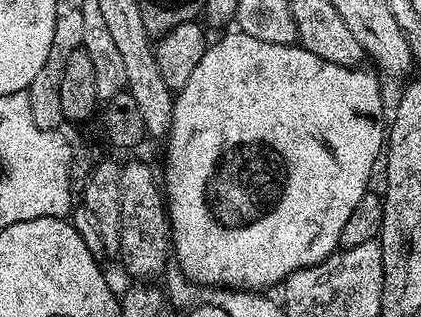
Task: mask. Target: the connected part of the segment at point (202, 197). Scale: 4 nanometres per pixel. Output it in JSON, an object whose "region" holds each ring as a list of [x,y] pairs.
{"region":[[[239,32],[228,34],[211,43],[198,68],[190,80],[175,95],[172,104],[172,128],[166,135],[168,155],[164,158],[162,170],[162,190],[166,195],[166,209],[170,219],[170,246],[174,258],[180,261],[179,271],[193,283],[208,288],[247,288],[253,292],[264,292],[267,286],[279,287],[295,270],[304,270],[308,266],[333,257],[340,246],[342,228],[350,212],[354,212],[358,200],[369,189],[372,169],[376,161],[381,161],[386,146],[386,130],[380,127],[380,82],[365,68],[339,66],[334,62],[318,57],[314,52],[305,50],[299,44],[283,46],[266,44],[254,36]]]}

